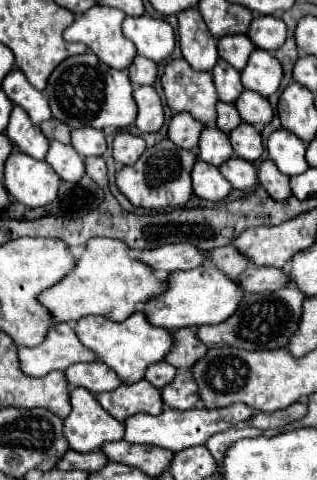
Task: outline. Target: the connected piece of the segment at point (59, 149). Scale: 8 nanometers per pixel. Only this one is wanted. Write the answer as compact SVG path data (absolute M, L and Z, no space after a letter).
M52 140L50 150L46 154L46 162L64 182L78 182L84 176L84 160L76 154L76 150L70 144Z

